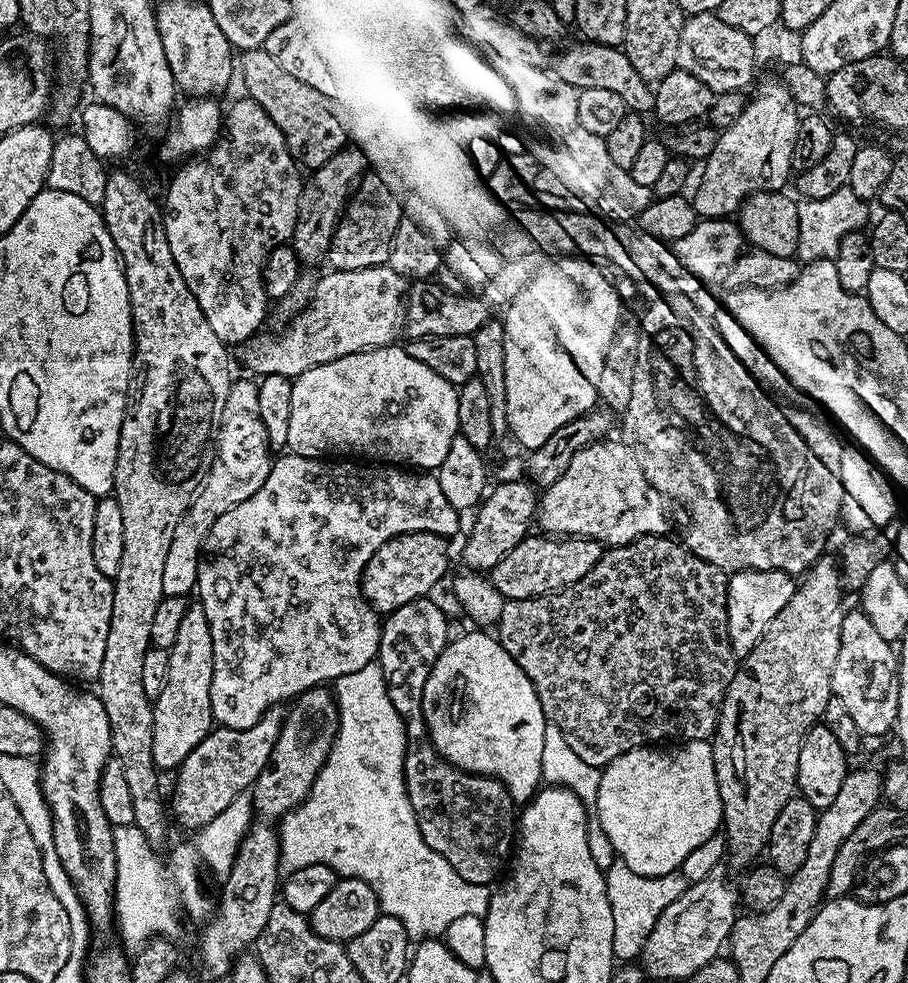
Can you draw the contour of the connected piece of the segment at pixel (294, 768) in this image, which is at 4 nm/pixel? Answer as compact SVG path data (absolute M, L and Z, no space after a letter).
M324 686L306 690L291 701L290 707L278 734L278 742L274 742L270 766L262 770L250 789L255 815L273 822L304 803L334 746L340 721L335 695Z

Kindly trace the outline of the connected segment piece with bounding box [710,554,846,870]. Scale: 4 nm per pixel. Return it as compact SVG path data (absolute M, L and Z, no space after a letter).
M825 554L817 558L812 567L803 573L802 579L797 583L794 598L790 598L790 602L786 602L786 606L782 606L782 610L778 610L774 622L770 622L770 626L766 626L766 634L762 634L758 646L754 646L754 650L750 650L750 654L739 661L734 678L726 690L724 700L720 703L720 717L710 743L714 754L714 774L718 778L718 794L722 798L722 806L724 807L722 832L727 837L726 856L729 861L732 859L734 867L741 868L741 870L747 869L757 859L755 856L759 852L761 855L767 849L770 830L774 826L774 818L778 818L782 806L786 806L786 802L790 802L793 796L797 795L796 775L798 774L798 754L802 750L802 742L806 738L808 731L823 717L826 702L830 702L833 695L834 666L838 662L838 650L842 642L842 622L846 611L844 595L846 595L846 589L840 571L839 559L835 555L831 556L831 554Z

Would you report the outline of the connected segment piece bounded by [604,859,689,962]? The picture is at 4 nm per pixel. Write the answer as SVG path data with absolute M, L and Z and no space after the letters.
M619 859L604 872L606 894L610 898L610 914L614 914L614 946L612 955L617 961L632 962L639 957L644 949L646 938L654 930L660 912L683 894L689 886L680 870L665 876L643 876L634 874L630 866L626 866Z

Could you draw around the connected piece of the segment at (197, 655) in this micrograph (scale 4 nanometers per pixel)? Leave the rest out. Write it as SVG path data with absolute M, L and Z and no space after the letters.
M198 602L189 603L185 617L178 626L178 635L174 638L174 646L168 649L170 658L170 674L166 686L162 686L162 694L152 706L154 714L154 762L157 769L179 769L180 764L206 738L206 734L214 727L212 707L210 706L210 682L212 681L212 639L210 638L210 622L206 622L206 610Z

